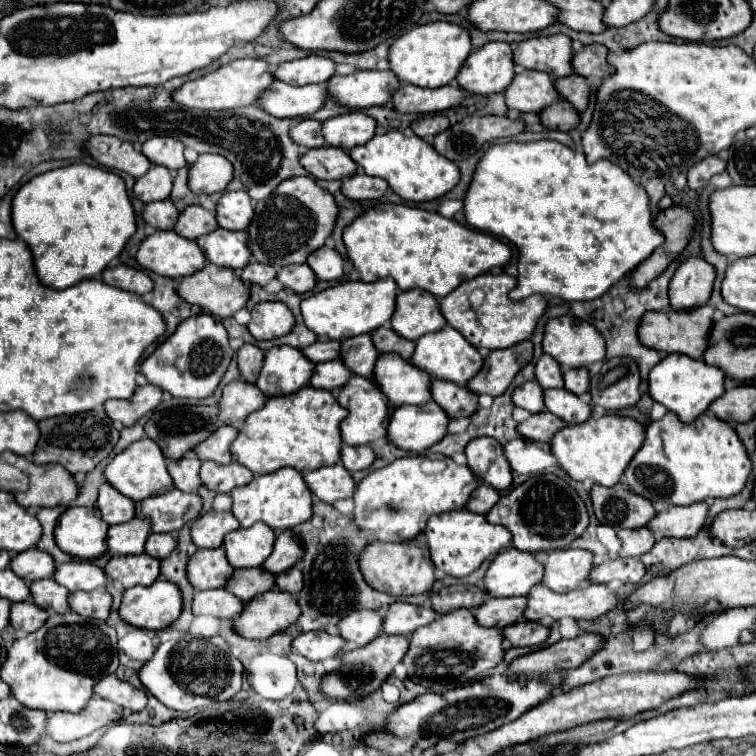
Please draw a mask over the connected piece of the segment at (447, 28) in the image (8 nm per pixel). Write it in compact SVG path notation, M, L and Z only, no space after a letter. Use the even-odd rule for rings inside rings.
M430 22L424 26L414 26L404 36L396 38L388 50L390 70L402 84L414 84L420 88L440 88L450 84L458 68L464 64L472 52L470 36L464 28L450 22Z

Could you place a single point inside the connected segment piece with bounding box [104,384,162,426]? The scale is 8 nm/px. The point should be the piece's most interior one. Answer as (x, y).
(126, 412)

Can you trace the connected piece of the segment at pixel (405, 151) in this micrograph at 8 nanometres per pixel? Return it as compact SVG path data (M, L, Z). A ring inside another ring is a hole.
M390 130L386 134L376 134L372 140L368 140L362 146L354 146L350 150L350 158L360 166L364 174L378 176L388 182L388 186L408 202L426 202L444 196L450 192L458 180L460 180L460 170L454 162L446 160L444 156L438 156L434 152L432 144L424 142L418 136L406 136L398 130Z

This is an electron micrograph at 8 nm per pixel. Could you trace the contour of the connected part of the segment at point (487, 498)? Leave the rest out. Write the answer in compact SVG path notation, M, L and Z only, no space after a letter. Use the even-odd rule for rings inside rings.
M480 484L472 492L472 496L464 508L470 512L476 512L476 514L486 514L498 502L498 498L500 498L500 494L494 488L490 488L488 484Z

